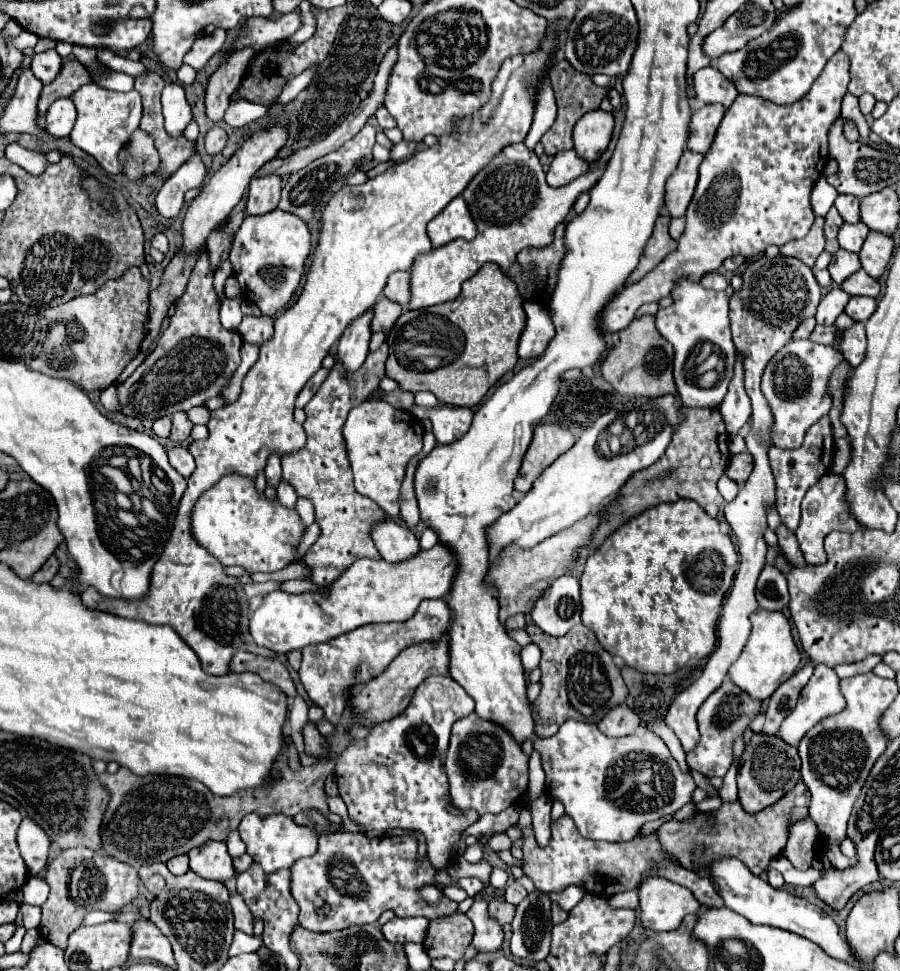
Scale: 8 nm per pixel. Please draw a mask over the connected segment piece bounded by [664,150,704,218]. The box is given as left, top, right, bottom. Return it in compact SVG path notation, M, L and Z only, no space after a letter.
M686 150L676 166L676 172L668 178L666 184L666 200L664 206L668 208L670 216L684 216L694 188L696 188L696 180L698 180L698 166L702 162L702 154L696 154L692 150Z

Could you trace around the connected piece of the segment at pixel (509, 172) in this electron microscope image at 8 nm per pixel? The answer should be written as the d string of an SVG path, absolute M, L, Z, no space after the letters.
M512 144L508 148L502 148L500 154L496 154L492 158L492 162L488 162L476 176L474 180L470 180L468 188L462 192L462 198L468 204L468 210L476 222L476 238L466 242L466 240L454 240L448 242L446 246L440 246L436 250L430 250L428 254L422 254L416 258L410 274L412 274L412 298L410 304L406 306L408 310L416 310L416 308L426 308L426 306L434 306L434 304L442 304L448 300L454 300L460 294L460 286L462 282L466 282L468 278L472 278L472 274L476 274L486 262L494 262L500 266L500 270L506 274L508 268L516 262L516 256L520 250L524 248L544 248L548 244L552 244L554 240L554 228L566 220L568 212L572 210L576 198L582 192L588 192L604 174L606 164L602 164L596 170L588 170L586 174L578 176L576 180L572 180L566 186L560 188L552 188L546 184L544 178L544 170L540 164L532 164L538 162L538 156L528 150L524 144Z

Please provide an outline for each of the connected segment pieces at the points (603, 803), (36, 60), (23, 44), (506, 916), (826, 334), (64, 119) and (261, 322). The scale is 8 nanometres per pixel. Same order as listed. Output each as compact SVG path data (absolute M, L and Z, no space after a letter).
M568 720L552 738L536 738L534 750L538 750L542 756L546 792L566 806L566 814L576 822L578 832L590 840L628 842L646 822L672 816L684 804L690 804L696 788L692 774L682 772L666 744L648 730L638 730L636 734L624 738L608 738L598 730L596 724Z
M46 50L46 52L40 52L40 54L34 54L32 58L32 64L30 64L34 76L38 80L42 80L44 84L52 82L56 78L56 74L60 72L62 68L62 58L58 56L56 50Z
M22 30L22 34L18 38L14 38L14 46L20 50L24 50L28 46L36 46L36 42L38 42L38 36L30 34L28 30Z
M500 900L490 902L490 916L494 916L500 924L510 924L514 918L514 912L516 912L516 906L508 902L500 902Z
M816 326L810 334L812 342L820 342L820 344L834 344L838 340L838 332L834 326Z
M70 98L54 100L46 112L46 124L44 132L48 132L50 138L66 138L76 122L76 108Z
M244 316L244 320L238 326L240 336L244 338L244 342L252 342L252 344L264 344L272 332L274 332L274 320L268 316Z

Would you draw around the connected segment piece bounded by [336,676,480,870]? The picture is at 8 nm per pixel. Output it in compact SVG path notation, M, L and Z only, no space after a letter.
M430 676L416 688L412 702L408 708L382 724L372 726L370 736L364 740L354 740L350 748L344 750L344 754L336 762L336 782L340 790L340 798L348 806L348 814L352 820L360 822L366 830L390 830L390 828L402 828L402 830L418 830L428 840L428 858L438 868L444 870L446 864L452 860L452 844L462 836L462 832L472 826L480 814L464 810L460 816L452 814L450 808L452 798L448 796L448 778L444 772L444 756L448 752L448 740L450 740L450 728L456 720L468 716L474 712L472 698L460 688L460 684L452 682L450 676Z

